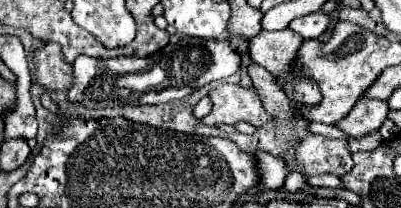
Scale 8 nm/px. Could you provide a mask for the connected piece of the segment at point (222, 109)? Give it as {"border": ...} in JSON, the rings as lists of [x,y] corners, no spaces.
{"border":[[[222,83],[218,89],[210,91],[210,99],[214,107],[210,115],[202,119],[202,123],[206,125],[220,125],[220,123],[234,125],[238,121],[246,121],[246,123],[252,123],[254,127],[260,127],[270,121],[254,89]]]}

